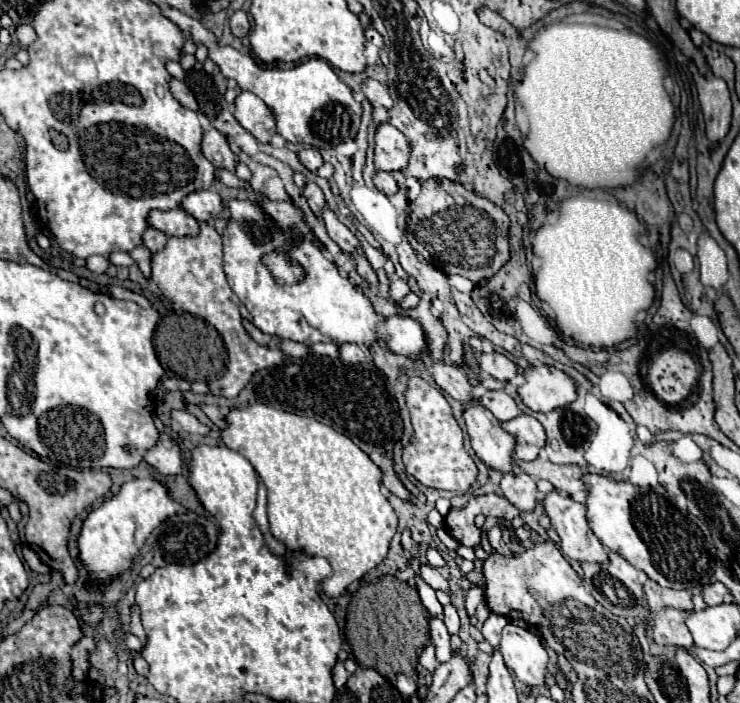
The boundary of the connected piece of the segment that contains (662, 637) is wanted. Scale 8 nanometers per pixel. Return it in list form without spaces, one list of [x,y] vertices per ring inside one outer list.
[[[664,608],[660,612],[654,612],[654,622],[650,626],[650,634],[656,644],[664,646],[682,646],[692,650],[694,642],[692,636],[684,624],[686,612],[676,608]]]

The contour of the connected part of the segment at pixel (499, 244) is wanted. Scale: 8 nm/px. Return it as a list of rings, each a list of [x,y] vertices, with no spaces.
[[[426,180],[422,182],[422,194],[410,208],[408,240],[428,264],[444,274],[460,274],[480,282],[508,262],[508,228],[508,216],[490,200],[476,196],[458,182]]]

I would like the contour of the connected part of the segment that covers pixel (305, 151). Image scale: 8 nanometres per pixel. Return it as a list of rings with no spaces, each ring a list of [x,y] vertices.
[[[302,148],[300,152],[298,152],[298,158],[300,158],[300,162],[310,170],[310,172],[316,172],[320,166],[322,166],[322,156],[320,156],[320,152],[316,150],[316,148]]]

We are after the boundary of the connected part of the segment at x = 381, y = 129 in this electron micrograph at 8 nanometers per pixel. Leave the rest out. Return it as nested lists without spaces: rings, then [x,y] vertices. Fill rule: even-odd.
[[[382,122],[376,126],[374,134],[374,164],[380,170],[392,172],[402,170],[408,164],[408,140],[406,136],[390,126],[388,122]]]

